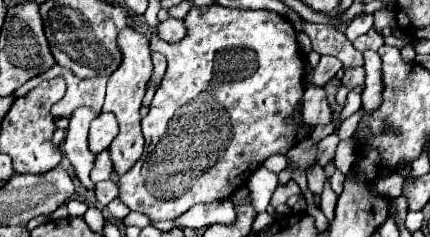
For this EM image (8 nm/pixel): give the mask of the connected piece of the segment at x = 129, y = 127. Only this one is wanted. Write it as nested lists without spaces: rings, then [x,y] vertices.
[[[124,29],[118,37],[118,45],[122,49],[124,59],[122,59],[120,69],[116,69],[116,73],[112,73],[110,79],[108,79],[106,101],[104,101],[102,111],[114,113],[118,123],[120,123],[120,133],[112,141],[108,151],[110,151],[114,171],[118,175],[124,175],[126,171],[132,169],[132,165],[140,159],[140,155],[144,151],[144,137],[142,137],[142,131],[140,131],[140,107],[142,107],[142,99],[146,95],[146,83],[150,79],[152,61],[150,61],[148,39],[142,33],[136,33],[134,29]]]

